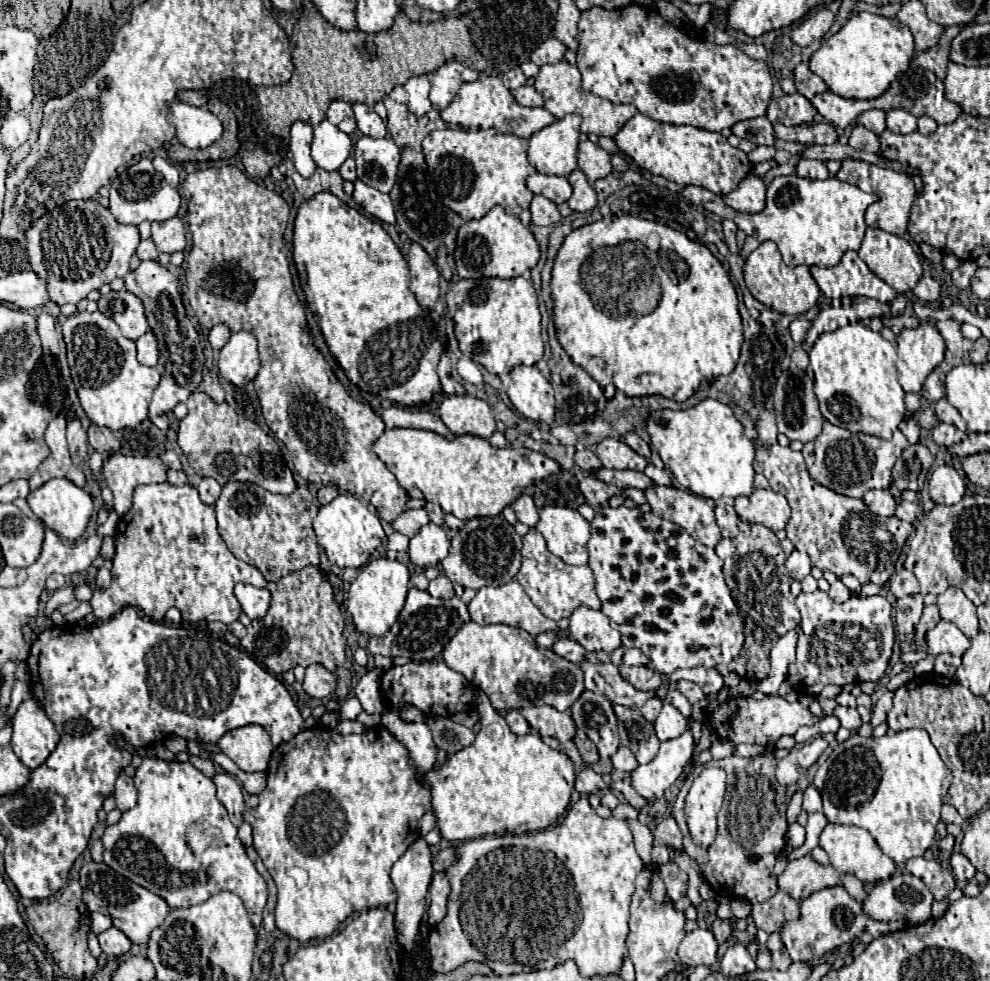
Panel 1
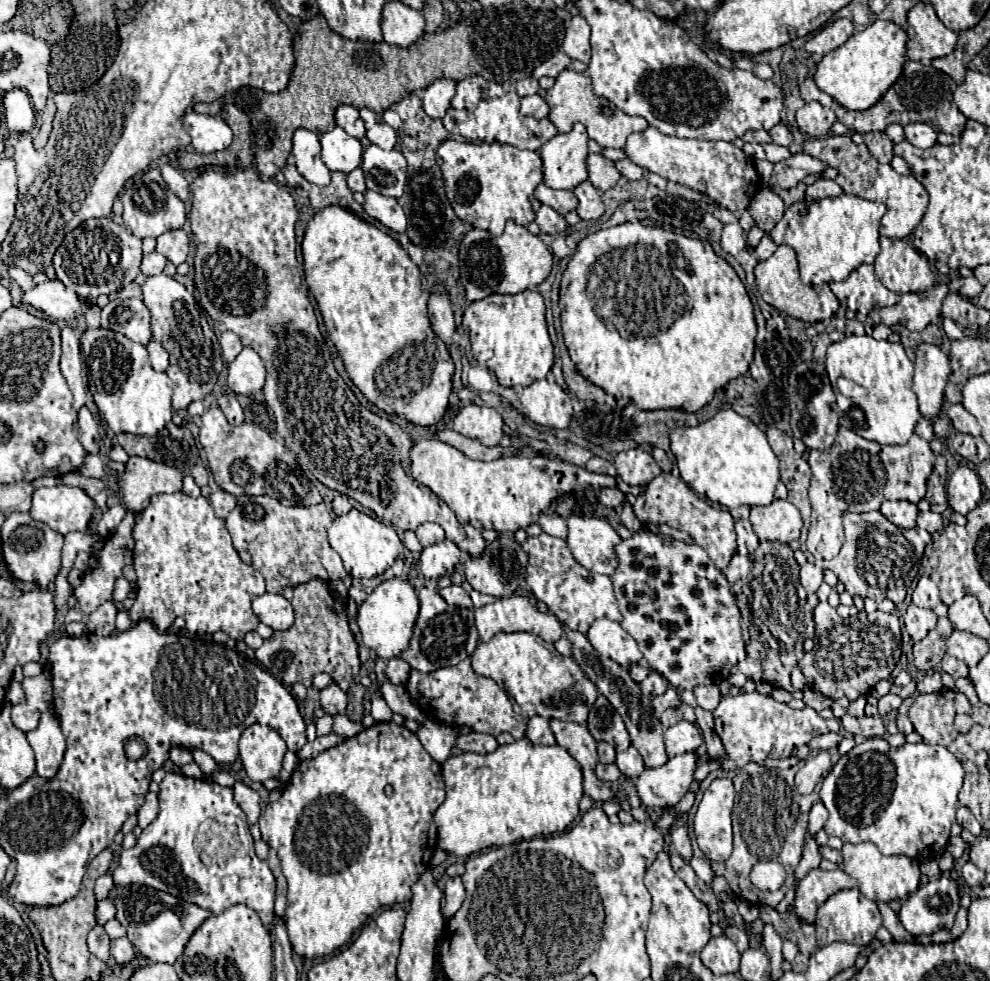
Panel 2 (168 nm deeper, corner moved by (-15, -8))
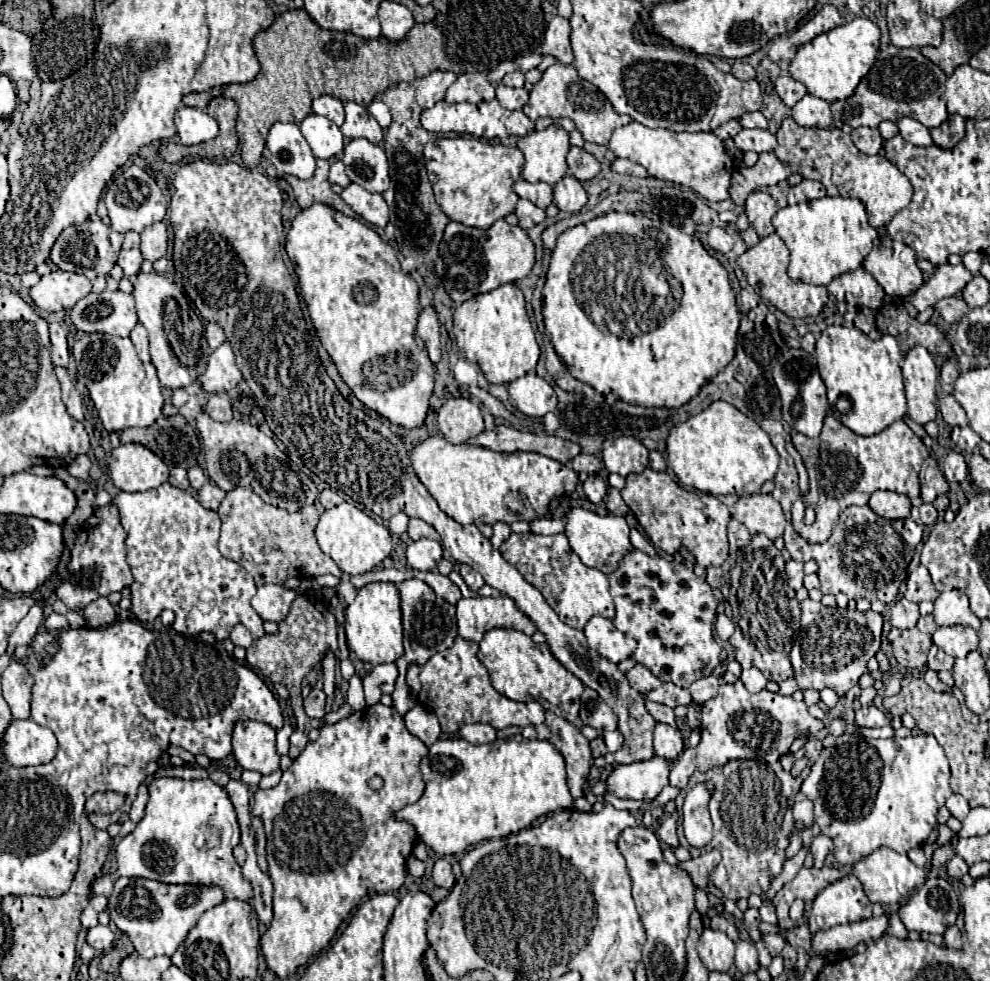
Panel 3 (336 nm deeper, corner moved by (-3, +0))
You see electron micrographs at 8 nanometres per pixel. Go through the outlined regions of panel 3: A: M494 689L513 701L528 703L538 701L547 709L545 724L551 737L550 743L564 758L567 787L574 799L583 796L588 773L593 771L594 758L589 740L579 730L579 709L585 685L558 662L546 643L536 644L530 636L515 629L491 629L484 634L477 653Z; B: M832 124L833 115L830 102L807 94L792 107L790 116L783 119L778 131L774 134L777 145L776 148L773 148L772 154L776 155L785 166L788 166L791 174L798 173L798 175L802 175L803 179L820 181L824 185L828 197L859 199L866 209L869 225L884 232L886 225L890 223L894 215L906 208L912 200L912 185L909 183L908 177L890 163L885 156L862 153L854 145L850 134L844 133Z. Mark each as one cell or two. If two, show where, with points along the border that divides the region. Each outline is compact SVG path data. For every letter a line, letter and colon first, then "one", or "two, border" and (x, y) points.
A: two, border (547, 711), (549, 710), (572, 723), (577, 723)
B: two, border (790, 116), (800, 125), (806, 127), (825, 128), (832, 125)

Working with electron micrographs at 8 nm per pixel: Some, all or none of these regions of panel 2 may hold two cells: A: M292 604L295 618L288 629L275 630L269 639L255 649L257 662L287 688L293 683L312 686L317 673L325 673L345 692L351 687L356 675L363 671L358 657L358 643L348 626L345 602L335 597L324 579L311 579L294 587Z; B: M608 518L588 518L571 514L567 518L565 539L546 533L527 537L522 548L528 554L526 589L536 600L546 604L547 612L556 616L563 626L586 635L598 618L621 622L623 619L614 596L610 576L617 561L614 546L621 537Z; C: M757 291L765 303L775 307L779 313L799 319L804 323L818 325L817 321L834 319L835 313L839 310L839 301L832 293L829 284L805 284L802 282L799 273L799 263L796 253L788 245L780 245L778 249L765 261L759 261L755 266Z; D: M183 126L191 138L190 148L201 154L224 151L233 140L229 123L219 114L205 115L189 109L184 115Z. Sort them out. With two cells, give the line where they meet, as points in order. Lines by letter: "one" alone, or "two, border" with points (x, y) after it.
A: one
B: two, border (565, 539), (564, 542), (571, 556), (581, 566), (593, 572), (609, 576)
C: one
D: one

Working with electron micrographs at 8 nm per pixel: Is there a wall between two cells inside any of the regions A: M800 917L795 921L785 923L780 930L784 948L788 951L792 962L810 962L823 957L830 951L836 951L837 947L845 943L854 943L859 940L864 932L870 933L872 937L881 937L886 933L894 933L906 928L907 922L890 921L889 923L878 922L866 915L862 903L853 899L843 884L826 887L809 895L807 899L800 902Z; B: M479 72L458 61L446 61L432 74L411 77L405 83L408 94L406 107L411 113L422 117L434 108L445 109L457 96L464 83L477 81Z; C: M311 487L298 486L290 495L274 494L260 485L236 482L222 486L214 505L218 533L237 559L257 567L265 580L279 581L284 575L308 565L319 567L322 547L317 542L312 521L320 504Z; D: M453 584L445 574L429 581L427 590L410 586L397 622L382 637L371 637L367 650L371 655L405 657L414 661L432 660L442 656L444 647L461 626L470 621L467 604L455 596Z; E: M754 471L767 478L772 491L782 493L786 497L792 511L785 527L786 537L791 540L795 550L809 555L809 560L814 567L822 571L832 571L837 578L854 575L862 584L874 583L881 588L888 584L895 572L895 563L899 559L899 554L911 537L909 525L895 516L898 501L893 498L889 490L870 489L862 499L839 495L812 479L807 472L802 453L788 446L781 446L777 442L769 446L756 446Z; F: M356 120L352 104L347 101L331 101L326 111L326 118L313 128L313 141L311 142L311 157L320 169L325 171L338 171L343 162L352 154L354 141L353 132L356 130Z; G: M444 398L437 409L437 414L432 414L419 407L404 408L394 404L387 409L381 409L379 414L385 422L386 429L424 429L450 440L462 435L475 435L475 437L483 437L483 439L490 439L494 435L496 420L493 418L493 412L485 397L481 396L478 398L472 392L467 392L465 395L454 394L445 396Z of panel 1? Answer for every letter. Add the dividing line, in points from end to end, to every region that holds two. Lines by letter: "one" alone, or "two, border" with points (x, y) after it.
A: one
B: two, border (429, 75), (431, 86), (428, 99), (433, 108)
C: one
D: two, border (426, 590), (436, 598), (445, 599), (454, 596)
E: two, border (862, 499), (864, 504), (875, 514), (879, 516), (894, 516)
F: two, border (325, 118), (338, 127), (350, 136)
G: two, border (437, 413), (440, 420), (455, 436)

